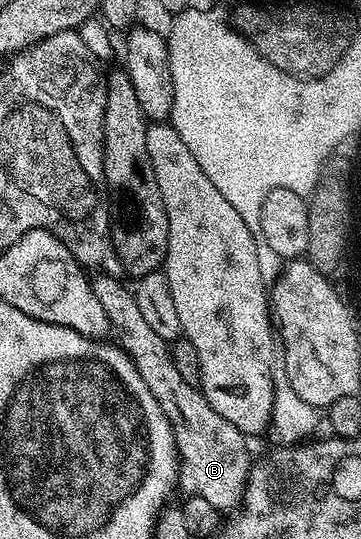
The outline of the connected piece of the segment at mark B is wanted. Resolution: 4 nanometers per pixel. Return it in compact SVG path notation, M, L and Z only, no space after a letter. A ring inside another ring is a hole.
M157 335L156 339L122 339L118 344L134 367L138 367L138 375L142 375L146 387L150 387L150 395L158 399L158 407L162 407L170 423L178 458L179 488L184 488L185 494L208 500L221 511L235 510L244 500L248 470L254 464L254 457L248 454L249 438L238 431L234 423L226 423L226 419L210 407L197 386L182 379L178 367L174 367L169 342L161 336Z

